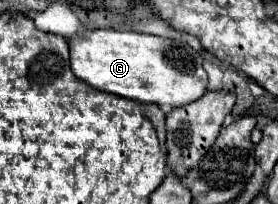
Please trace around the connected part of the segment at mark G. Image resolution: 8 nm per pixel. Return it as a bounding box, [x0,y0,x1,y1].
[68,30,208,108]

